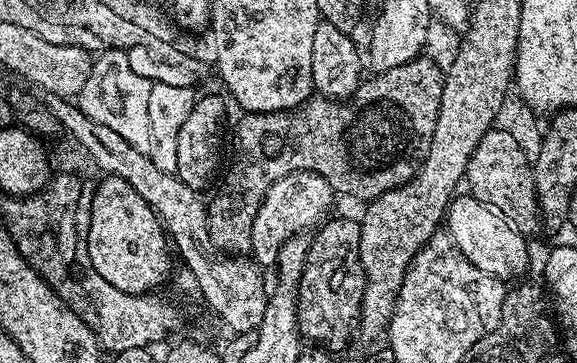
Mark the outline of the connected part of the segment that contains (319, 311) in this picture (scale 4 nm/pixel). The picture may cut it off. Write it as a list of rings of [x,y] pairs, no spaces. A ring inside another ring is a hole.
[[[348,217],[325,220],[315,230],[308,246],[297,299],[299,331],[309,342],[324,347],[340,345],[360,320],[360,300],[364,294],[364,272],[360,262],[360,223]]]

